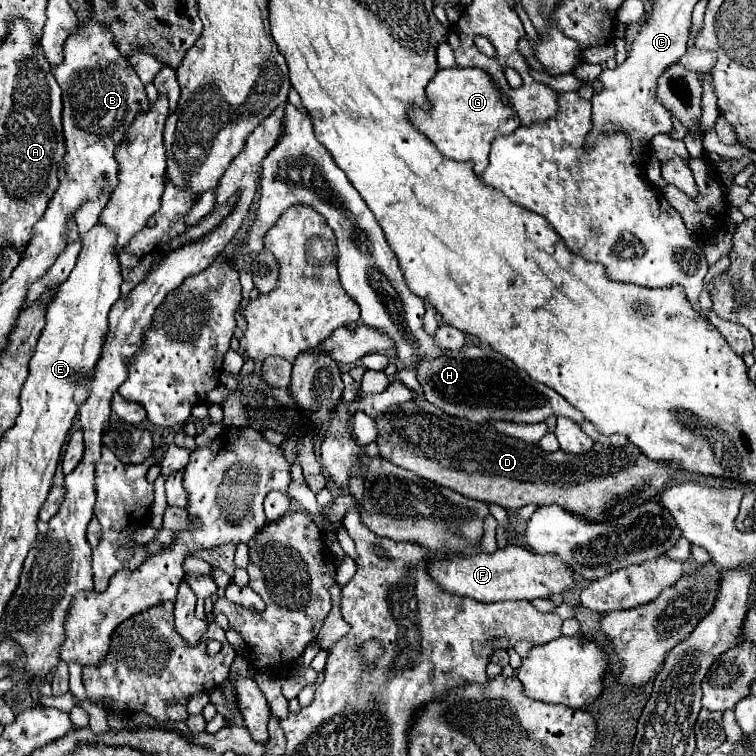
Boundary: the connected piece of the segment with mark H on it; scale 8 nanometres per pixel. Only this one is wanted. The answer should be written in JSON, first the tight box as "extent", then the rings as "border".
{"extent":[415,345,583,425],"border":[[[465,345],[457,351],[443,351],[443,355],[437,355],[433,361],[419,361],[415,373],[429,403],[437,405],[443,413],[463,417],[477,425],[487,421],[539,423],[549,415],[565,415],[575,423],[583,421],[583,415],[559,393],[533,381],[523,369],[489,347]]]}

